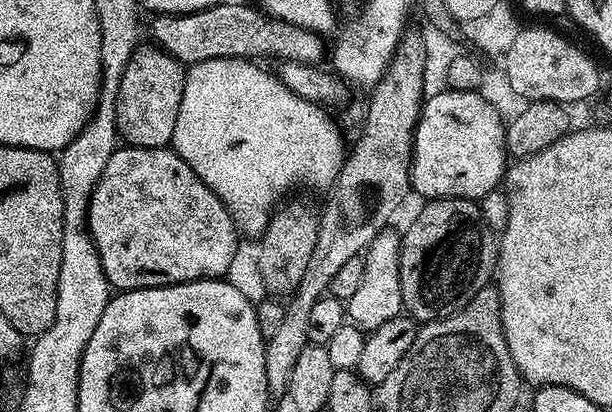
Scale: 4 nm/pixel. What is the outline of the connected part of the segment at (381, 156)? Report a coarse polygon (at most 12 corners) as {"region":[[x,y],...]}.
{"region":[[406,34],[321,207],[317,245],[266,340],[287,395],[309,313],[411,191],[425,47]]}

